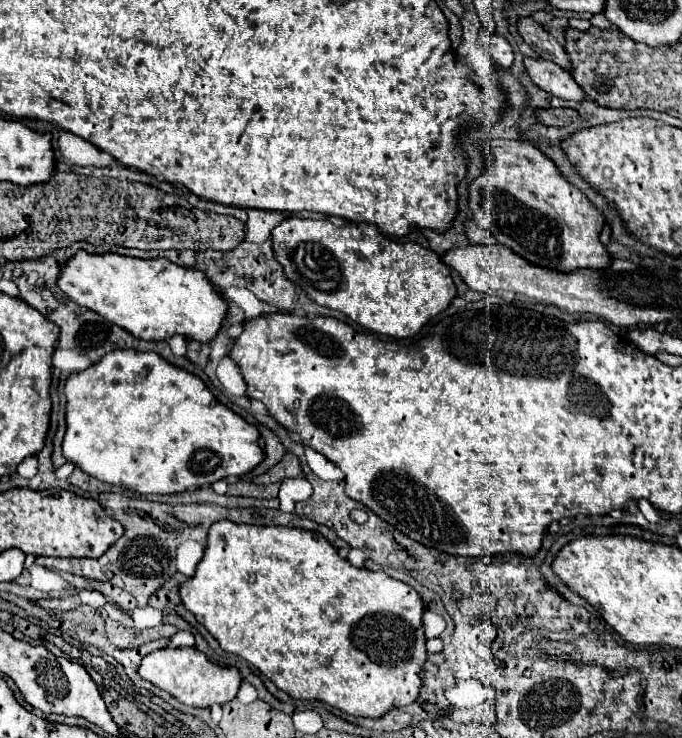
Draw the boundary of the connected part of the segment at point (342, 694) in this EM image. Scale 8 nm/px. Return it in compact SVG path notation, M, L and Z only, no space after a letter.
M233 521L213 523L209 531L209 539L207 539L205 557L197 565L195 575L181 585L181 599L183 599L183 605L195 615L195 619L219 641L223 651L235 653L243 657L245 661L249 661L265 677L269 677L277 685L277 689L285 691L293 699L317 699L317 701L323 701L355 717L379 719L395 707L405 707L405 705L415 703L423 687L421 671L427 661L427 649L425 649L427 639L425 639L423 621L421 621L423 611L425 611L425 603L421 595L407 583L397 581L381 571L375 573L375 571L353 567L347 559L341 559L339 553L331 547L331 543L319 533L305 531L305 529L291 529L291 527L243 525L243 523L233 523Z

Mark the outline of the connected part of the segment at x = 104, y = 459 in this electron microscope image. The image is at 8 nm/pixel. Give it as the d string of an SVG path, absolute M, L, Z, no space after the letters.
M111 351L97 365L73 373L67 379L65 395L67 433L63 439L63 455L91 477L105 483L137 493L173 495L211 485L223 477L247 475L265 459L259 447L261 433L255 425L219 403L197 375L173 367L157 353Z

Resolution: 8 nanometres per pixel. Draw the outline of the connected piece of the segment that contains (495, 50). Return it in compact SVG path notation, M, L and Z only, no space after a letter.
M489 33L487 37L489 37L487 51L489 51L490 56L495 59L497 65L509 69L509 67L513 65L513 49L511 49L509 41L498 34L491 35L491 33Z

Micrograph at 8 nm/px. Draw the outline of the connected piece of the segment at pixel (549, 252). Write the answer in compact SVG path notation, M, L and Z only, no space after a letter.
M495 139L491 143L495 163L489 175L471 183L469 209L479 227L483 227L485 209L491 215L491 233L513 253L533 265L571 273L577 269L607 269L611 253L601 243L603 213L571 183L567 183L553 161L531 143Z

